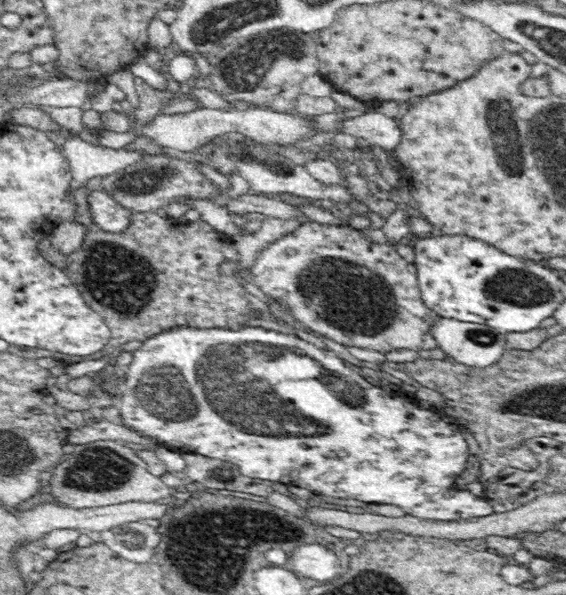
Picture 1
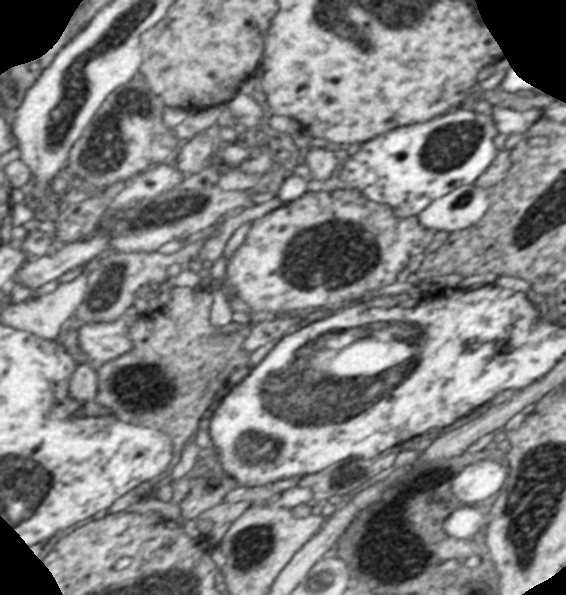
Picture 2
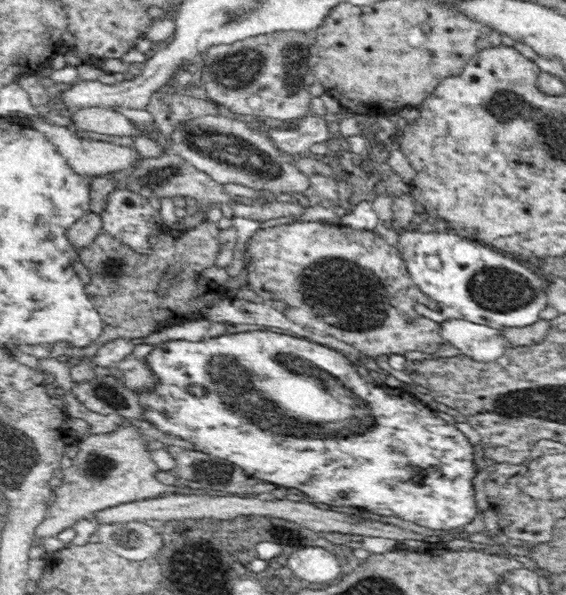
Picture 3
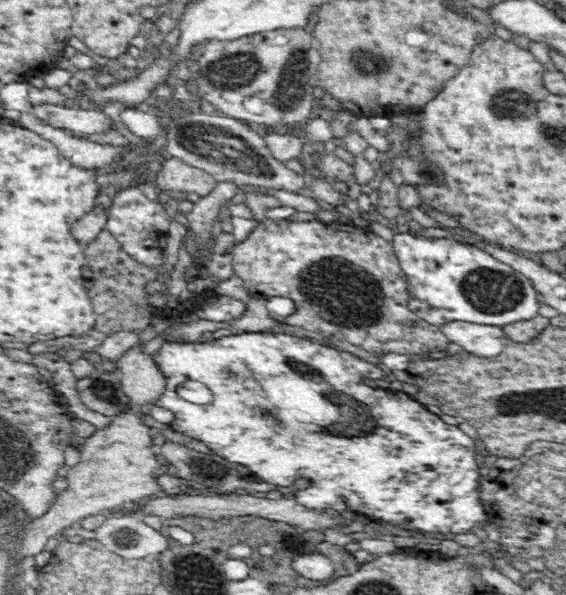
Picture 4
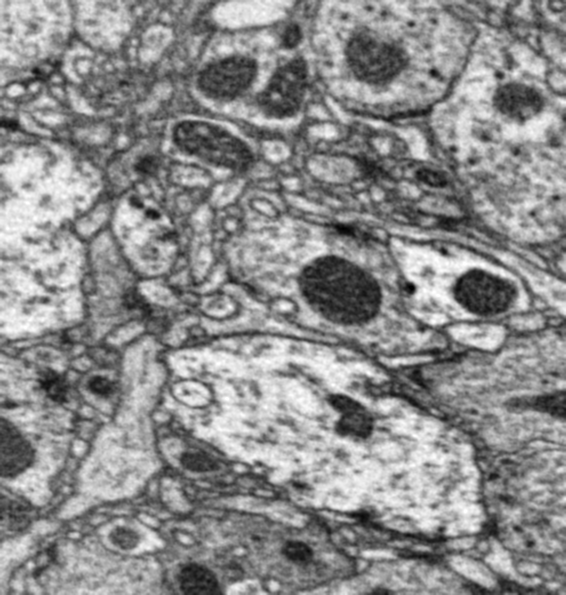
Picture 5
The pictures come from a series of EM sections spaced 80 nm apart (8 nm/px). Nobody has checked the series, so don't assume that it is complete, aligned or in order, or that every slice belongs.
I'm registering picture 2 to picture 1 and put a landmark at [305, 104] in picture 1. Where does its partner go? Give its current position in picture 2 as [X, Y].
[176, 135]

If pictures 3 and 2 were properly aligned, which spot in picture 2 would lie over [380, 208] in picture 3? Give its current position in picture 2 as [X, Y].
[300, 167]

